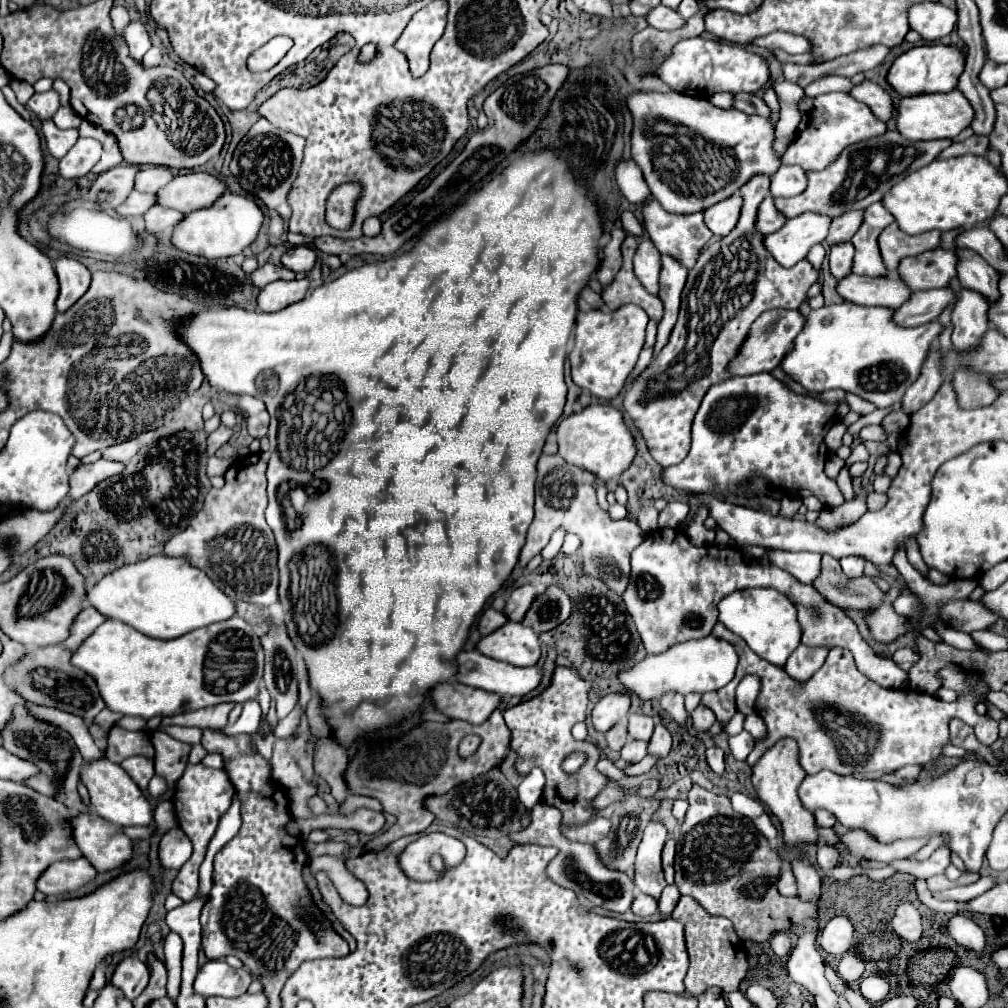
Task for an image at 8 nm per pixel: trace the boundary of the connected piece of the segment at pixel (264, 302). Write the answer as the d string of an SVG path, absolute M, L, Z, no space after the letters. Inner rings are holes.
M276 280L264 286L258 294L258 310L262 312L278 312L294 302L306 298L310 288L308 280Z

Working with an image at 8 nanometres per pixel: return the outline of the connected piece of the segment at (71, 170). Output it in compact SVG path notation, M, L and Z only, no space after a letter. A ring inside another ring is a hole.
M80 138L70 152L60 160L60 176L62 178L82 178L86 176L94 164L100 160L102 144L94 138Z

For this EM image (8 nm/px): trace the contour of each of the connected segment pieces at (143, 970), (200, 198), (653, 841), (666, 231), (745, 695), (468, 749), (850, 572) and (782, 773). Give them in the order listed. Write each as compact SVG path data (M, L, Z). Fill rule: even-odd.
M126 956L116 964L110 984L120 988L128 1000L134 1000L146 988L148 978L150 978L148 966L142 960L138 960L136 956Z
M192 172L176 176L166 188L162 188L162 192L158 192L158 204L188 214L192 210L212 206L226 192L226 188L228 184L220 176Z
M652 820L644 830L644 838L638 846L636 868L634 868L634 886L642 894L648 894L656 900L666 888L666 880L660 864L664 842L666 842L666 826L662 822Z
M650 198L642 206L642 216L644 216L644 230L648 232L650 240L656 244L656 248L662 254L670 252L670 256L678 256L682 260L682 264L686 264L688 268L692 268L696 264L696 258L698 258L702 246L712 238L712 232L704 224L704 212L696 212L696 214L672 214L672 212L666 212L658 204L658 200Z
M744 676L738 690L736 690L736 704L738 710L744 714L752 714L754 712L754 704L760 692L760 678L758 676Z
M471 734L462 739L458 752L460 752L462 758L468 758L468 756L472 756L478 750L478 746L480 746L480 736Z
M844 556L840 558L840 566L844 570L846 576L850 578L858 578L864 574L864 564L866 564L866 558L862 556Z
M780 740L772 752L766 752L760 762L752 768L752 784L756 788L758 800L770 808L770 812L778 818L782 828L782 838L788 848L812 846L818 842L818 828L814 814L804 808L798 798L798 786L804 780L806 772L798 768L798 744L794 740Z

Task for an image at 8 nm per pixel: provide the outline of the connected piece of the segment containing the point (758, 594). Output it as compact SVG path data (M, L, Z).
M750 588L750 590L738 590L726 596L718 604L720 616L718 620L732 630L734 634L742 636L746 644L764 660L784 666L788 656L798 648L802 638L802 626L798 622L796 606L778 590L772 588Z

